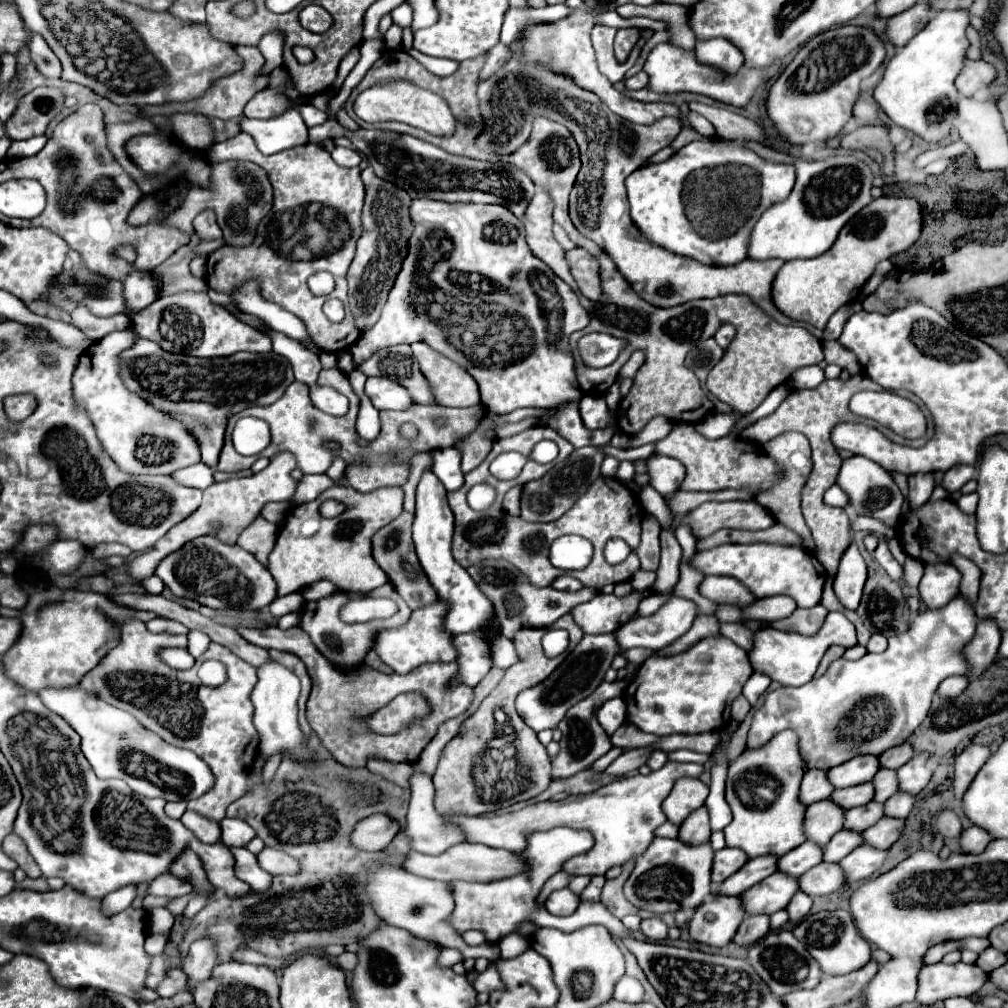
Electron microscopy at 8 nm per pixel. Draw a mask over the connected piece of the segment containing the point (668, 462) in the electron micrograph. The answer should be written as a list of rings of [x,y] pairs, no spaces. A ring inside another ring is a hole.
[[[651,455],[647,459],[647,473],[651,477],[651,487],[661,497],[677,493],[681,479],[685,479],[685,467],[681,465],[681,461],[665,455]]]

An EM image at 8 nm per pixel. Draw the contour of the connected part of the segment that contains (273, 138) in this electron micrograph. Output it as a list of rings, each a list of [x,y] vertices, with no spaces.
[[[293,99],[293,107],[285,113],[271,117],[271,119],[245,119],[241,123],[241,131],[255,137],[257,147],[263,153],[277,153],[289,147],[297,147],[307,143],[307,125],[301,119],[299,107],[305,101]]]

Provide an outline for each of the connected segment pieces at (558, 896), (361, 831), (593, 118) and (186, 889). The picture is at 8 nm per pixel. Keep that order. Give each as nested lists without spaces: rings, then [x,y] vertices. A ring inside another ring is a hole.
[[[565,887],[565,889],[553,891],[553,893],[547,897],[545,909],[547,909],[551,915],[571,915],[571,913],[577,909],[577,903],[579,903],[579,897],[573,895],[573,893]]]
[[[377,813],[357,821],[349,839],[353,841],[353,847],[361,851],[383,851],[397,831],[399,825],[393,819],[383,813]]]
[[[511,57],[505,65],[499,67],[499,71],[493,77],[483,81],[479,85],[477,97],[479,97],[479,111],[481,111],[481,117],[485,121],[485,151],[487,153],[509,155],[509,153],[513,153],[513,145],[521,147],[525,143],[525,137],[531,131],[531,121],[537,115],[547,115],[547,117],[563,123],[575,135],[575,141],[581,149],[581,163],[583,165],[581,165],[581,171],[577,175],[575,187],[571,191],[571,221],[577,227],[577,231],[583,233],[583,237],[595,241],[613,259],[617,271],[621,275],[625,275],[625,279],[629,279],[631,289],[639,297],[643,297],[645,301],[649,301],[655,307],[669,309],[669,307],[689,303],[693,299],[713,299],[713,297],[721,297],[721,295],[729,295],[729,293],[747,295],[767,315],[773,313],[773,319],[781,321],[779,311],[771,301],[773,269],[769,269],[769,265],[765,265],[765,261],[745,259],[745,261],[731,265],[731,267],[701,265],[695,259],[681,257],[681,255],[675,255],[675,253],[669,253],[661,247],[651,245],[637,231],[637,227],[631,223],[629,203],[627,203],[627,193],[625,193],[625,177],[631,175],[635,169],[639,169],[651,155],[655,155],[659,149],[667,147],[677,137],[677,133],[679,133],[679,119],[677,117],[659,119],[659,121],[655,121],[655,125],[649,125],[649,127],[633,125],[633,123],[625,121],[623,117],[611,113],[611,109],[597,95],[575,87],[569,77],[553,75],[553,73],[549,73],[541,67],[535,67],[535,65],[523,65],[517,57]]]
[[[165,873],[165,875],[161,875],[161,877],[157,877],[155,881],[149,883],[147,893],[157,895],[157,897],[177,899],[177,897],[183,897],[183,895],[191,893],[191,885],[187,881],[171,877],[171,873]]]

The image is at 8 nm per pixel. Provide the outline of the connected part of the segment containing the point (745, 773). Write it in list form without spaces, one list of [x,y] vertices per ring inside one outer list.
[[[781,731],[765,747],[755,751],[743,751],[731,765],[727,775],[727,803],[733,811],[733,821],[723,829],[727,847],[737,847],[747,853],[749,859],[761,855],[781,857],[805,841],[803,835],[803,807],[799,803],[799,785],[803,779],[803,761],[797,749],[797,735],[793,731]]]

